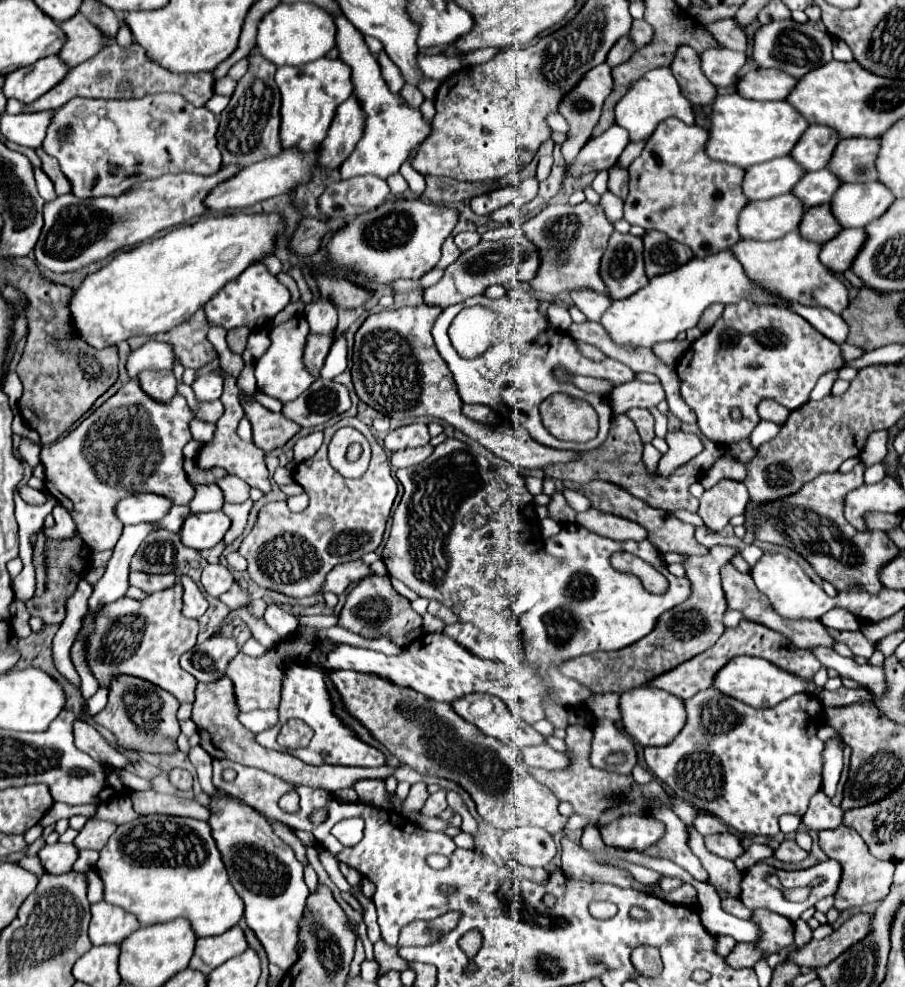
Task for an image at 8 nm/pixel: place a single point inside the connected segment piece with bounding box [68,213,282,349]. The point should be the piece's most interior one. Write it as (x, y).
(150, 289)

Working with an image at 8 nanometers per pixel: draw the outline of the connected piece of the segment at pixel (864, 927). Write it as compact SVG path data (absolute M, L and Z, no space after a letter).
M856 913L848 921L844 921L838 929L834 929L832 935L828 935L822 941L812 939L806 947L792 951L788 959L798 965L806 965L810 969L826 967L846 949L856 945L856 941L862 941L868 937L872 919L874 919L872 913Z

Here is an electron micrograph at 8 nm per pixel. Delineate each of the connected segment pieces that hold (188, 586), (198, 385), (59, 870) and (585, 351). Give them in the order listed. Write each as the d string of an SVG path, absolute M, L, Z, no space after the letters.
M182 575L180 583L184 587L184 607L182 607L184 617L200 619L204 611L208 609L208 601L204 599L204 593L198 589L198 585L188 575Z
M202 373L194 383L194 395L198 401L212 401L212 399L220 399L222 395L222 377L218 373Z
M54 843L54 845L46 845L38 851L40 863L44 867L46 873L50 875L62 875L72 871L74 861L78 859L78 849L74 849L74 845L62 845L62 843Z
M574 341L576 343L576 347L578 347L578 351L584 355L584 357L588 357L588 359L594 359L594 361L602 361L606 355L598 349L598 347L592 347L592 345L588 345L588 343L584 343L584 341Z

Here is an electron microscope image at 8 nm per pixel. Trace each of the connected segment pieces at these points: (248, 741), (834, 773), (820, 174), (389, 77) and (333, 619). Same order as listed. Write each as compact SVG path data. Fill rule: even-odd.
M222 677L214 683L198 683L196 687L196 701L194 701L194 711L192 711L192 721L198 725L200 731L200 747L214 759L228 759L234 763L250 765L264 769L288 783L294 785L308 785L314 789L326 789L328 793L334 793L338 789L350 787L358 779L386 779L392 775L394 767L336 767L336 765L308 765L302 763L300 759L280 753L274 749L266 749L254 741L254 735L240 725L236 719L238 709L234 703L234 693L232 693L232 681L228 677Z
M832 737L826 741L826 747L822 751L822 791L832 797L842 773L842 749L844 743L838 737Z
M814 171L814 173L806 173L798 185L794 185L794 195L802 201L802 205L814 207L814 205L824 205L830 203L832 195L836 193L836 189L840 187L840 181L828 171Z
M382 51L380 57L378 57L378 63L382 67L382 75L386 79L386 85L392 89L392 93L400 93L400 89L404 87L404 79L398 71L398 67L388 59L388 55Z
M299 615L298 616L298 622L299 625L310 625L313 627L318 628L325 628L334 626L337 624L338 616L337 615L317 615L317 616L305 616L305 615ZM301 617L301 619L300 619Z

